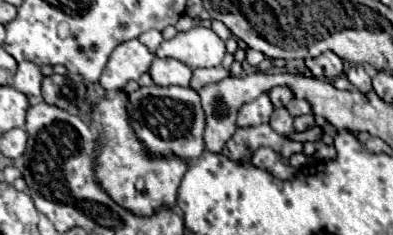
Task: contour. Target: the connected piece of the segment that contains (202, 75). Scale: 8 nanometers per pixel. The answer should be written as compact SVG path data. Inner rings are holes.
M215 66L215 68L199 68L193 72L193 80L191 80L191 86L195 90L203 88L205 84L213 84L213 82L221 82L223 78L231 76L231 72L223 66Z

